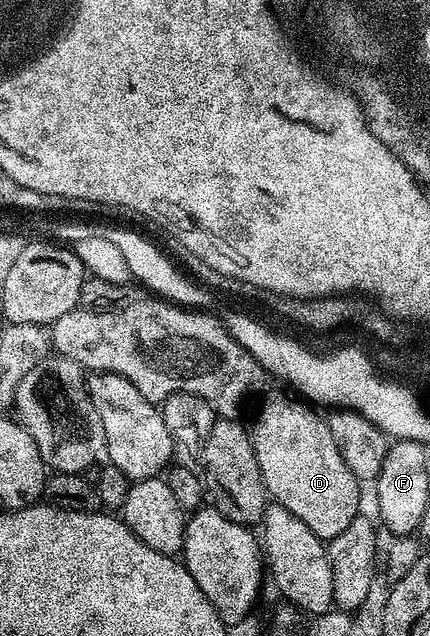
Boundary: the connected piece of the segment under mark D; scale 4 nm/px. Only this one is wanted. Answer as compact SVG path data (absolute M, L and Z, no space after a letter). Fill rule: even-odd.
M278 389L272 390L263 399L262 410L254 425L249 426L250 442L256 451L256 463L260 463L260 475L266 484L267 494L277 504L292 511L292 515L296 515L300 523L307 525L308 531L329 543L333 537L340 535L340 531L344 531L344 527L348 527L348 523L352 523L354 517L359 516L360 482L352 475L352 471L348 471L348 463L344 463L340 451L336 451L336 443L332 439L332 431L328 431L325 416L321 412L313 413L314 409L305 400L296 400L298 401L293 401L288 394L281 393Z

